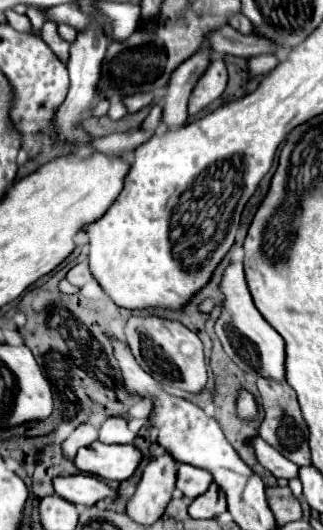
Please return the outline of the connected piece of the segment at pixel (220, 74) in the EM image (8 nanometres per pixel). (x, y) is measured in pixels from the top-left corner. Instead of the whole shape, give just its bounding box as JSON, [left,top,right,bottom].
[189,59,227,115]

